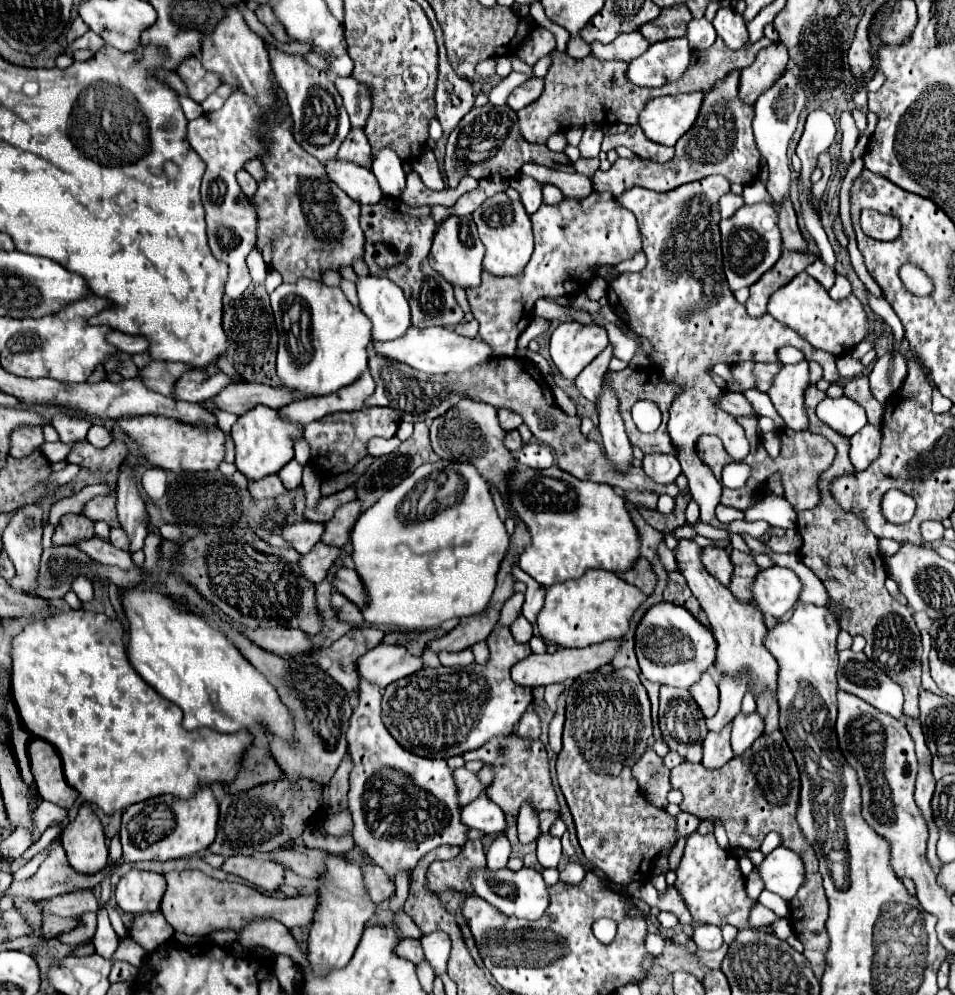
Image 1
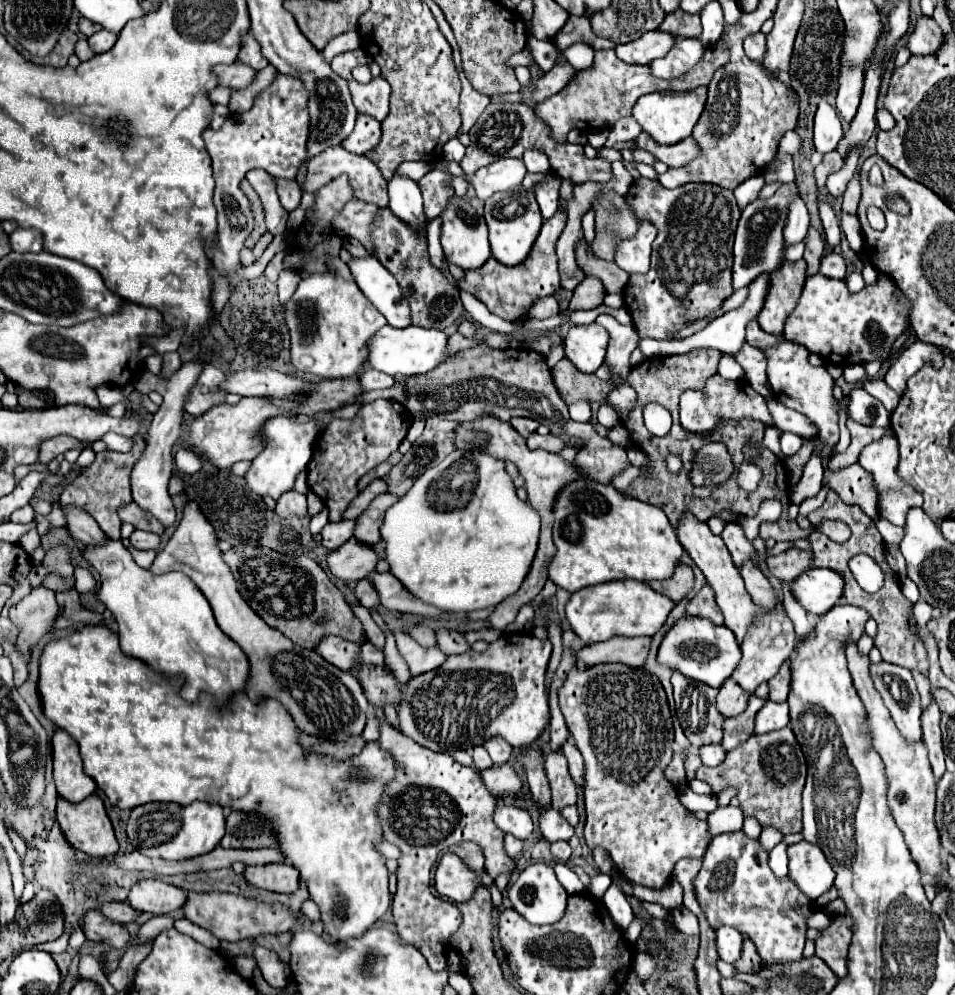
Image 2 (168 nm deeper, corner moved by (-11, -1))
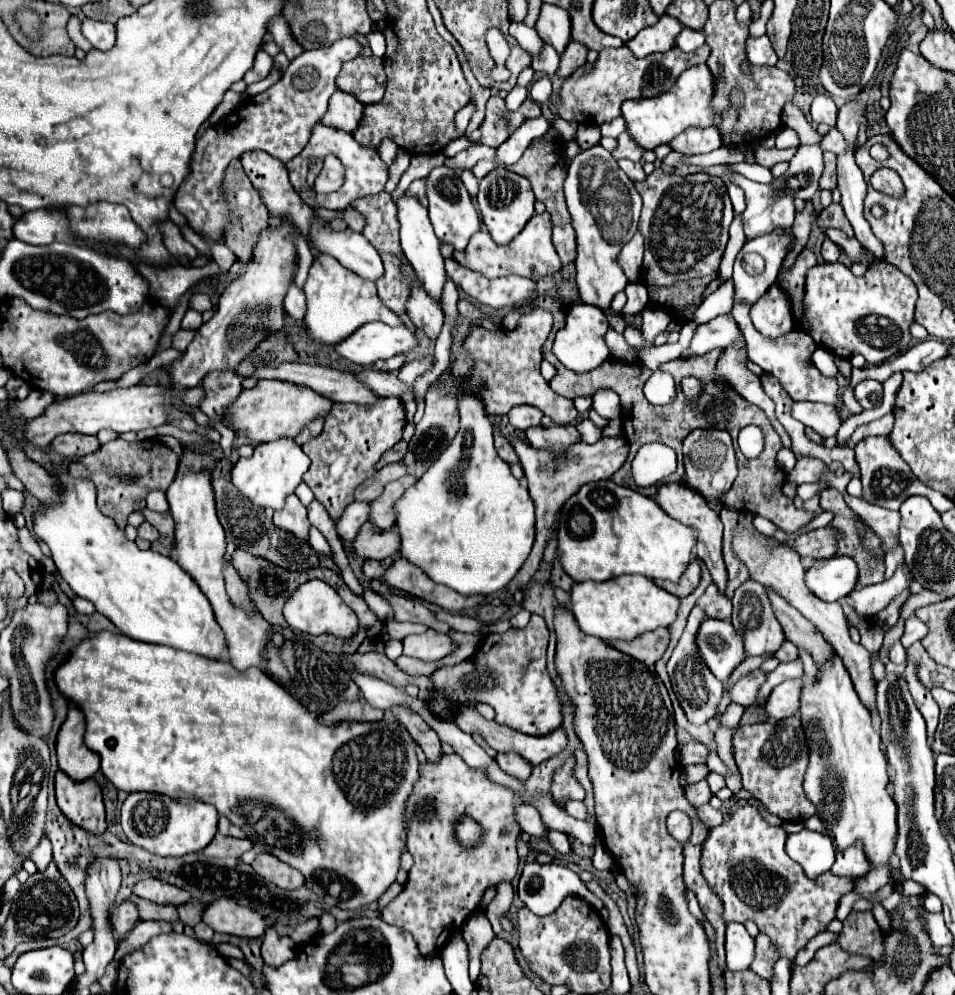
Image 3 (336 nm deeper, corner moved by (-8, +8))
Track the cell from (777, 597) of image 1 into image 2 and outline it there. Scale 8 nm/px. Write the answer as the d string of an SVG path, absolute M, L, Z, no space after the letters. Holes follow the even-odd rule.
M810 568L792 582L792 592L806 612L826 614L842 598L844 578L834 570Z

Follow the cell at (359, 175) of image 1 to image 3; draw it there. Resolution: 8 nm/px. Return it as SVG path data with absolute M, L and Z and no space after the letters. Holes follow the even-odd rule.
M319 123L319 127L315 127L315 131L311 133L311 139L307 143L307 147L295 157L291 159L291 163L287 163L289 169L289 179L291 185L301 193L303 201L311 207L325 207L325 209L345 209L351 201L359 199L359 197L367 197L367 195L375 195L379 191L385 189L385 183L389 179L387 175L387 167L385 163L379 159L379 155L375 155L375 151L367 151L365 147L359 147L359 143L355 143L355 139L343 131L335 131L333 127L327 127L323 123ZM325 155L335 155L343 167L345 167L345 183L337 193L331 195L313 195L313 191L307 189L307 173L309 173L309 165L317 159L323 159Z

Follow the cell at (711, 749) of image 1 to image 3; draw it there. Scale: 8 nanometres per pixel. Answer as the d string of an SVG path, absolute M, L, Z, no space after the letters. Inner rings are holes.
M795 659L791 663L781 663L775 671L771 671L767 675L767 681L761 685L757 701L755 701L755 707L761 705L767 699L767 695L773 691L773 687L777 687L779 683L783 683L787 679L797 679L797 677L803 677L803 665L801 665L799 659Z

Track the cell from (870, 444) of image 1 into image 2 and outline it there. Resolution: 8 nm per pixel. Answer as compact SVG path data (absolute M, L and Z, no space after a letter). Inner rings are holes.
M894 434L884 436L882 440L876 440L872 444L868 444L862 454L860 454L860 466L872 474L874 484L880 484L878 488L878 502L880 502L880 516L884 516L886 520L890 520L896 526L904 526L906 522L906 514L910 508L914 506L922 506L922 494L916 492L914 488L910 488L900 476L898 476L898 440L894 438Z

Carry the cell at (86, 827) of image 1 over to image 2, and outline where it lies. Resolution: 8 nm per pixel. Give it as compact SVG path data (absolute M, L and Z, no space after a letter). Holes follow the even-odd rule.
M90 794L86 800L78 802L78 804L70 804L68 800L58 798L58 806L56 806L56 814L58 814L58 824L66 836L66 840L80 852L88 854L90 858L104 858L104 856L112 856L118 852L118 842L114 836L114 828L112 822L104 810L104 802L100 796Z

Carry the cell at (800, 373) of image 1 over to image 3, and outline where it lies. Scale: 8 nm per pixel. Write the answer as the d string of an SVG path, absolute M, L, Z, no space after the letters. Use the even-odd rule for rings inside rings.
M737 304L731 311L733 319L737 321L739 329L745 335L749 359L753 363L757 363L763 371L771 373L783 385L783 389L789 393L789 397L793 401L817 401L817 403L827 403L831 407L839 407L837 379L835 377L825 377L811 361L811 355L817 349L817 343L801 329L793 329L793 331L789 331L783 337L777 337L777 339L769 339L769 337L761 335L751 323L750 308L751 305Z

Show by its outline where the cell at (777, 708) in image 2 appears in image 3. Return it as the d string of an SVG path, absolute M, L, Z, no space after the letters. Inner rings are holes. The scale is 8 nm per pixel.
M791 679L791 681L783 681L771 691L765 703L765 713L769 715L769 719L785 719L799 713L801 685L803 685L801 679Z

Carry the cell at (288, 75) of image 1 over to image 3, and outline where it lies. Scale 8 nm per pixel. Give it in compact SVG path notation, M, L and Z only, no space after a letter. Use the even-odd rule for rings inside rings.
M275 15L269 25L267 25L267 35L279 45L279 49L287 55L287 59L295 59L299 57L305 49L299 45L299 41L295 41L289 23L283 15Z

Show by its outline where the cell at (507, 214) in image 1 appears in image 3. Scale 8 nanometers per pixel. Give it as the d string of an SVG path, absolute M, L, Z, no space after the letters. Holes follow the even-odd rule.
M509 169L493 171L491 175L485 175L481 179L477 203L479 203L479 211L481 211L481 217L483 217L483 223L485 223L489 235L493 237L493 241L497 245L511 243L523 231L527 221L535 215L535 209L533 209L535 195L533 195L529 179L517 175L517 173L509 171Z

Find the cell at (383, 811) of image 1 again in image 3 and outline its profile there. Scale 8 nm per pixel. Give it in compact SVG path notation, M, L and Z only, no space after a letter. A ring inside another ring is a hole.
M441 755L435 763L427 761L419 767L419 773L421 777L413 785L411 795L407 797L403 815L407 821L411 821L411 827L407 827L407 849L413 855L415 863L407 875L403 891L383 909L381 917L385 923L411 933L423 955L435 955L445 947L447 939L451 939L451 935L455 935L455 931L459 931L465 925L465 921L473 915L487 885L497 885L515 877L519 863L517 839L521 835L521 829L513 815L511 791L499 787L497 783L491 783L481 771L471 771L471 767L467 767L467 763L459 759L459 755ZM463 815L475 819L483 827L481 841L469 849L465 849L455 837L455 825Z

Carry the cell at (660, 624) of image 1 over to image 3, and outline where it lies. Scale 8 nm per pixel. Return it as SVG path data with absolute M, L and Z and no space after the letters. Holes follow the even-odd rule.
M705 619L697 631L695 645L705 665L721 681L727 681L733 669L745 659L743 639L729 621Z

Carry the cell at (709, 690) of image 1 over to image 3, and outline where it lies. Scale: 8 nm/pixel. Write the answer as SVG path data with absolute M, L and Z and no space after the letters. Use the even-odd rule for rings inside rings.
M751 671L749 675L741 677L737 683L733 685L727 685L725 683L725 689L729 691L731 695L731 703L737 703L737 705L743 705L743 707L749 707L751 703L755 703L755 695L759 691L759 683L763 683L765 679L765 673L763 671Z

